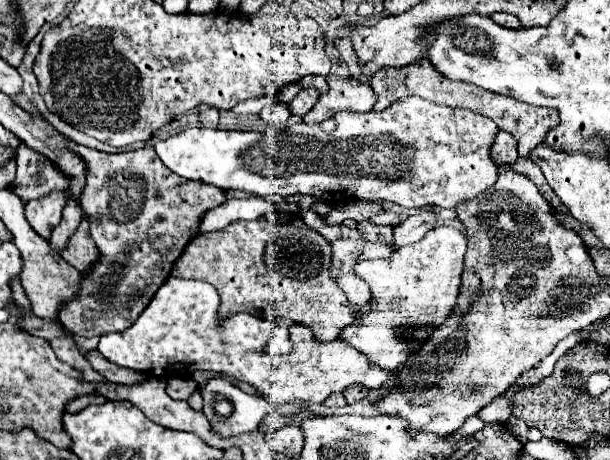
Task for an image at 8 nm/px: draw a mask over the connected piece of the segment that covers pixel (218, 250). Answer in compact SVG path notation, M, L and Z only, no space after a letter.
M270 214L270 220L268 216L262 216L252 222L232 222L222 230L198 236L184 248L182 256L176 260L172 276L210 282L220 296L220 320L226 320L236 312L246 312L270 322L276 318L290 318L296 324L308 326L320 342L334 340L342 328L350 326L356 320L352 316L346 294L340 292L340 286L330 278L328 240L324 240L316 230L308 228L296 214L294 222L286 218L286 224L276 224L276 214Z

